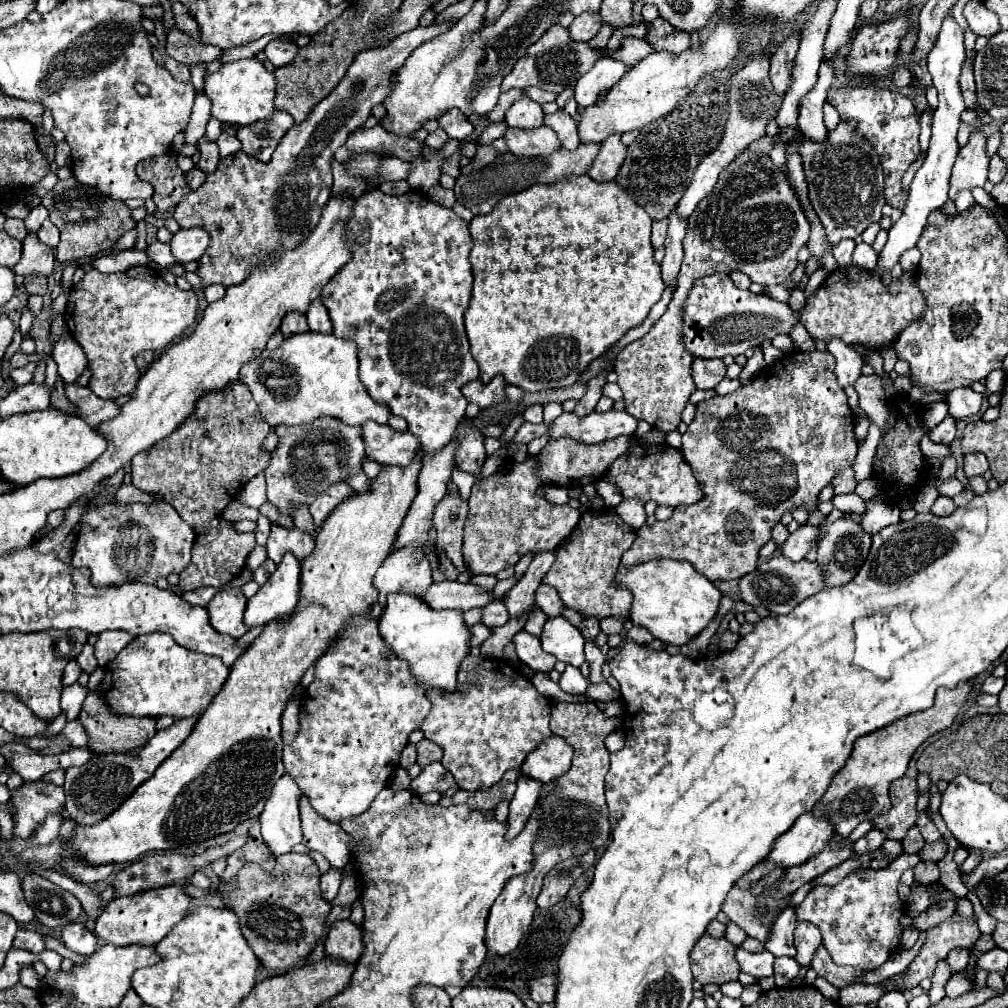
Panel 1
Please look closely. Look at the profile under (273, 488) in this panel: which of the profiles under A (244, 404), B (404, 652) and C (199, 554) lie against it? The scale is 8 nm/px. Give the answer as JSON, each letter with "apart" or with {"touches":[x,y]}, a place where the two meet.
{"A":{"touches":[267,464]},"B":"apart","C":"apart"}

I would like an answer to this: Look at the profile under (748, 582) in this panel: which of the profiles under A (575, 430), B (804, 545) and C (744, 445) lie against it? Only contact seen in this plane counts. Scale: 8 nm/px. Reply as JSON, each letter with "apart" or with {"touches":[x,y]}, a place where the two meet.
{"A":"apart","B":{"touches":[789,558]},"C":{"touches":[749,572]}}

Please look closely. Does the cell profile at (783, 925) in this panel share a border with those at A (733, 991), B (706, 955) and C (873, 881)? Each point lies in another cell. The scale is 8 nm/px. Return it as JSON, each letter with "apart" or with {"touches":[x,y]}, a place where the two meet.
{"A":"apart","B":"apart","C":{"touches":[794,915]}}

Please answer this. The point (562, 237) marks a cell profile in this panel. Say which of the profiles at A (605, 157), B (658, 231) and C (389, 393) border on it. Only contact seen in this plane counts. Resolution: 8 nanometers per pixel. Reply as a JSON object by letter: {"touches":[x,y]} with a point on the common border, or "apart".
{"A":{"touches":[598,181]},"B":{"touches":[650,236]},"C":{"touches":[469,302]}}

